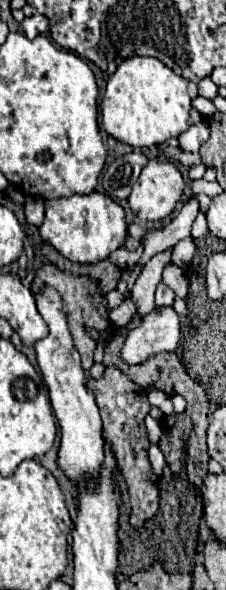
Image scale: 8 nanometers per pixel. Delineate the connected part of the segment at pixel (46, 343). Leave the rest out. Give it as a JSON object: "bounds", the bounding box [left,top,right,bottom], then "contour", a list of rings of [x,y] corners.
{"bounds":[35,284,103,488],"contour":[[[49,284],[43,286],[39,294],[35,294],[37,310],[41,312],[43,320],[49,326],[49,334],[35,344],[37,352],[37,364],[43,374],[45,386],[49,390],[49,400],[55,412],[55,418],[61,428],[61,448],[59,448],[59,466],[67,472],[69,478],[79,482],[81,478],[87,478],[87,488],[93,488],[93,482],[89,480],[95,476],[93,472],[99,470],[103,460],[103,440],[101,440],[101,416],[99,408],[93,400],[93,392],[85,386],[85,370],[81,368],[79,352],[73,346],[73,338],[67,326],[67,314],[63,310],[65,302],[63,296]]]}

